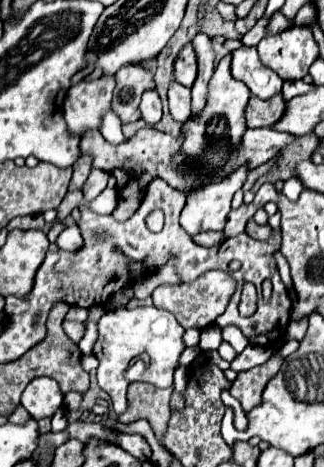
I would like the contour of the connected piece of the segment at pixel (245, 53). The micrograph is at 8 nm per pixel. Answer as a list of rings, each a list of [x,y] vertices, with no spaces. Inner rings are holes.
[[[242,47],[234,51],[232,69],[234,79],[242,81],[250,93],[260,99],[270,99],[274,93],[282,91],[282,79],[260,63],[256,47]]]

